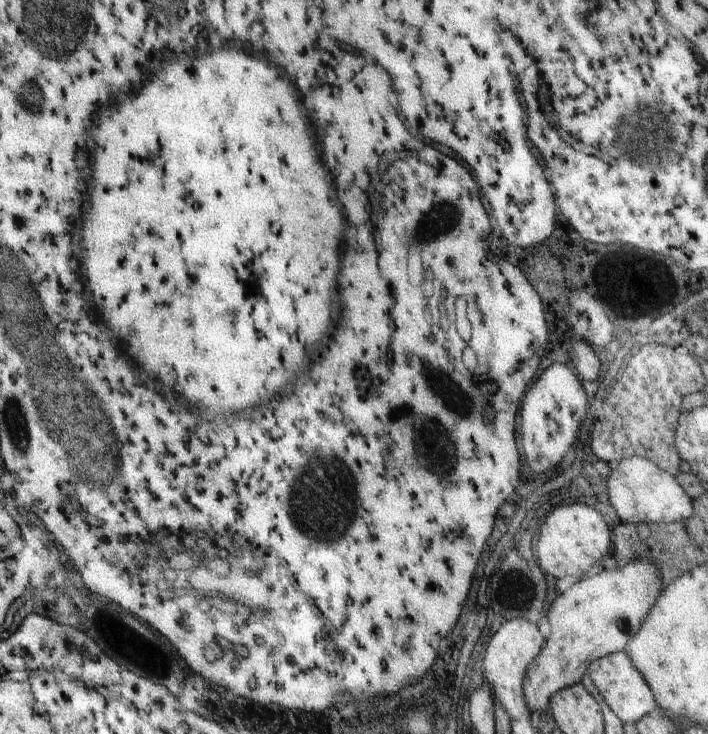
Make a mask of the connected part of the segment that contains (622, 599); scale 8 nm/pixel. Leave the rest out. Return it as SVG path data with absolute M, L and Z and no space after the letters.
M647 558L629 560L622 567L615 567L614 570L601 570L591 577L583 577L583 580L575 582L570 588L558 594L548 609L549 624L551 632L542 642L542 647L535 655L531 663L527 665L522 678L522 695L527 710L542 710L547 706L548 700L562 688L580 682L580 678L586 674L585 670L593 660L601 658L603 655L613 654L622 651L624 644L637 632L641 620L645 615L653 600L659 594L660 574L652 561Z

